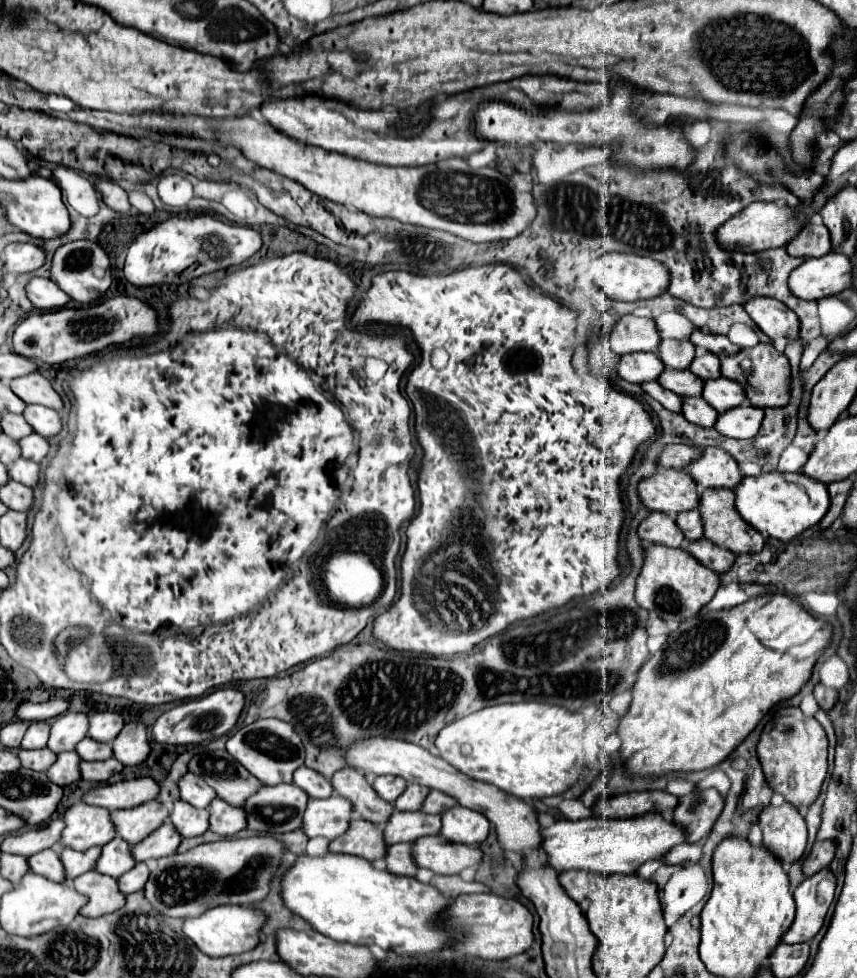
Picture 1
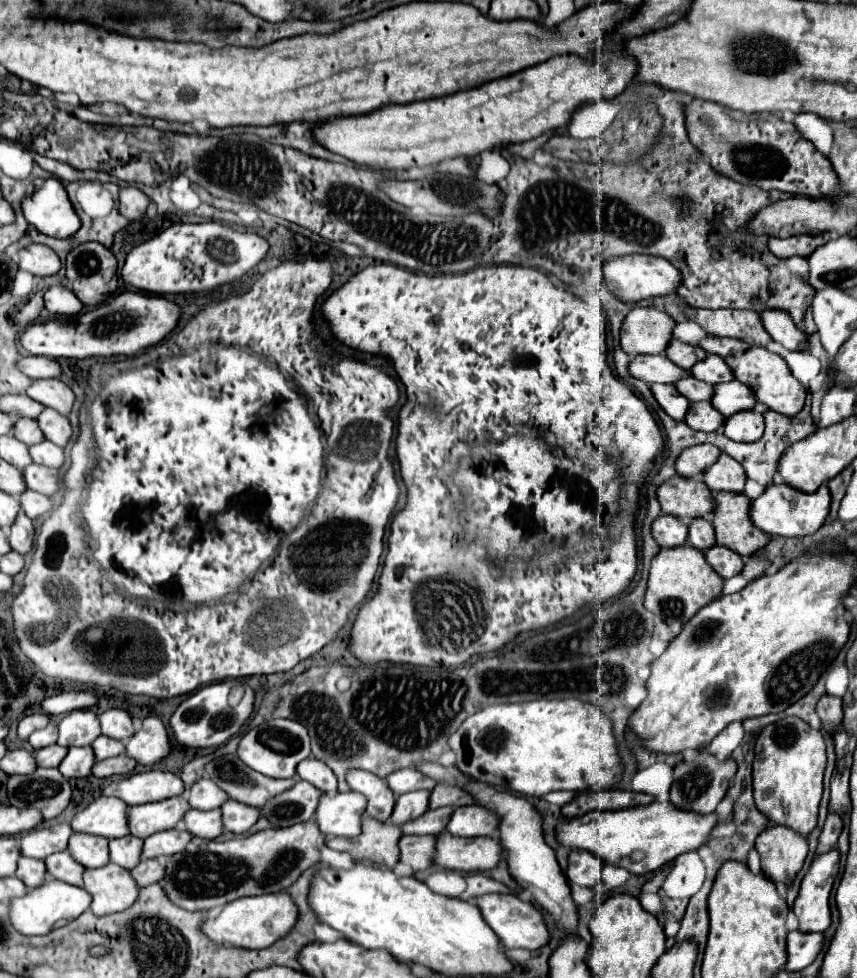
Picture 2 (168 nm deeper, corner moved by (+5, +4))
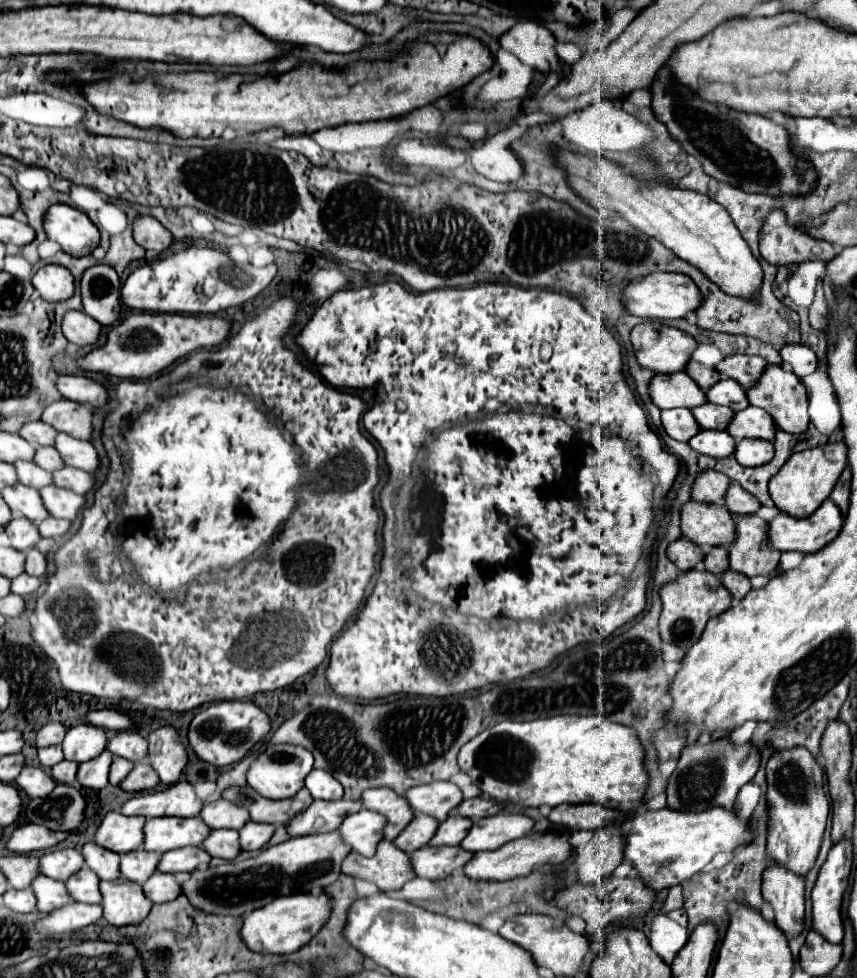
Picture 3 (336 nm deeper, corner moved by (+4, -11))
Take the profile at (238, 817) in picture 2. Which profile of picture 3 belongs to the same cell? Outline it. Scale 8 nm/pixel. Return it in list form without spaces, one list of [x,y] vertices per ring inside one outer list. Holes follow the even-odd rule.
[[[250,821],[240,829],[240,845],[244,851],[258,851],[270,841],[272,835],[274,835],[274,825]]]

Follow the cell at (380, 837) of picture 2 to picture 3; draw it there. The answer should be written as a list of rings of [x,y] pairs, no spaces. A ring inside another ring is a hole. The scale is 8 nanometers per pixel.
[[[382,841],[378,845],[378,851],[376,851],[374,857],[362,857],[358,853],[350,853],[342,863],[342,873],[350,875],[350,877],[364,879],[364,881],[370,881],[380,891],[398,891],[398,889],[404,887],[404,883],[408,883],[416,877],[414,869],[410,867],[410,855],[402,853],[392,841]]]

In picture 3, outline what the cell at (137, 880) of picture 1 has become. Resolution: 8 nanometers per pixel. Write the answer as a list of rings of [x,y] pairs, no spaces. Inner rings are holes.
[[[156,871],[142,887],[146,897],[152,899],[154,903],[172,901],[182,893],[182,887],[172,873],[160,873],[160,871]]]

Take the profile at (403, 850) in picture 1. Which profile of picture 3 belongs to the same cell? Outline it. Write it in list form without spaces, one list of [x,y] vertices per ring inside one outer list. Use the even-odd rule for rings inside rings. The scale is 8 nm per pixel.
[[[426,845],[412,855],[412,865],[418,877],[440,881],[452,875],[454,871],[460,871],[474,853],[462,851],[462,847],[432,847]]]

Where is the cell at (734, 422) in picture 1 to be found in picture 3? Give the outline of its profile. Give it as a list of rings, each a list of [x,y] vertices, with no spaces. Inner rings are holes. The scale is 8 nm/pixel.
[[[742,439],[736,445],[734,457],[742,467],[760,467],[774,457],[774,445],[762,439]]]

